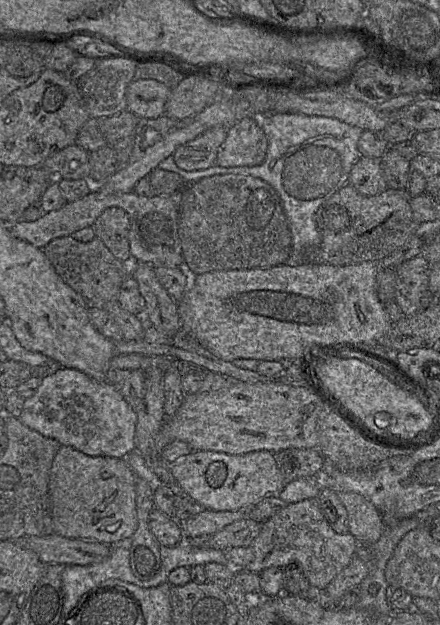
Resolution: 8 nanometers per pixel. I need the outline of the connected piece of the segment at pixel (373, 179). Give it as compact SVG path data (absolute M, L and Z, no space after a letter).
M360 156L350 171L349 183L365 196L385 191L388 187L380 158Z

